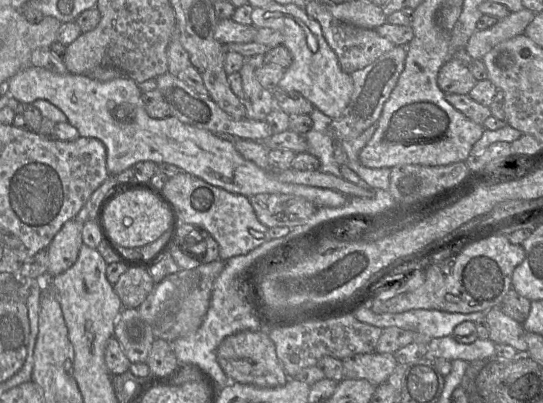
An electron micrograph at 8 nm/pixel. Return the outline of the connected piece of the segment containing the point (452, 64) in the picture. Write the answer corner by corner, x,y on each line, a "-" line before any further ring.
450,58
440,68
437,84
445,94
468,95
478,81
460,61

